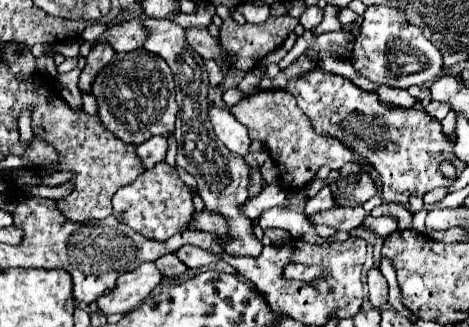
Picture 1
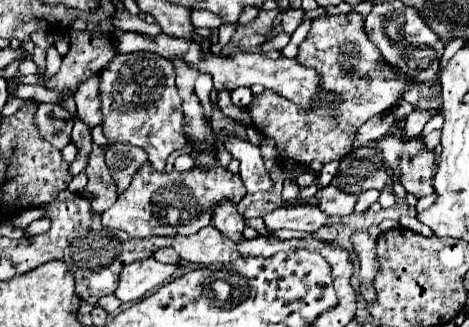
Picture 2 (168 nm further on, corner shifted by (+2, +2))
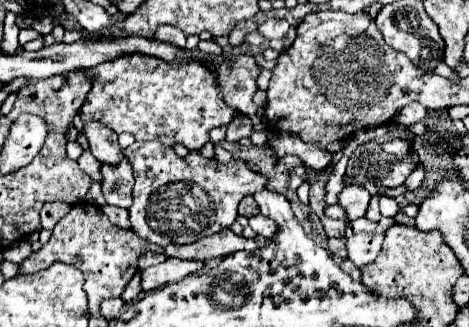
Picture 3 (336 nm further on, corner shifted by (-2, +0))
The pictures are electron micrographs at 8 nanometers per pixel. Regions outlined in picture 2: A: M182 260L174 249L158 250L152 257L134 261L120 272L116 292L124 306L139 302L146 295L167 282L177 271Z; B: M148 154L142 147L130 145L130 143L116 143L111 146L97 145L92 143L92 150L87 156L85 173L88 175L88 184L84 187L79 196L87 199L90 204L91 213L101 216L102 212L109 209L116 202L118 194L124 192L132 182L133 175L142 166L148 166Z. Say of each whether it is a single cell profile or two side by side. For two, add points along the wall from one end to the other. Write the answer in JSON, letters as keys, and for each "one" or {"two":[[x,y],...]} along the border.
{"A":{"two":[[152,257],[154,256],[162,262],[178,264]]},"B":{"two":[[109,146],[105,151],[104,159],[118,193]]}}

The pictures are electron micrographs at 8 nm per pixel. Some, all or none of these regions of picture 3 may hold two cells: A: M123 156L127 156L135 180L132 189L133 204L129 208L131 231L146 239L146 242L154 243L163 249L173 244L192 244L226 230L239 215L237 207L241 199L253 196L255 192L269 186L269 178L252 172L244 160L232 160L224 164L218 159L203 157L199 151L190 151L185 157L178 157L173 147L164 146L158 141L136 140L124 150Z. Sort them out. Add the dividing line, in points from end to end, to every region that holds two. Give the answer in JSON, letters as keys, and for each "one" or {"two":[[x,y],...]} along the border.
{"A":"one"}

